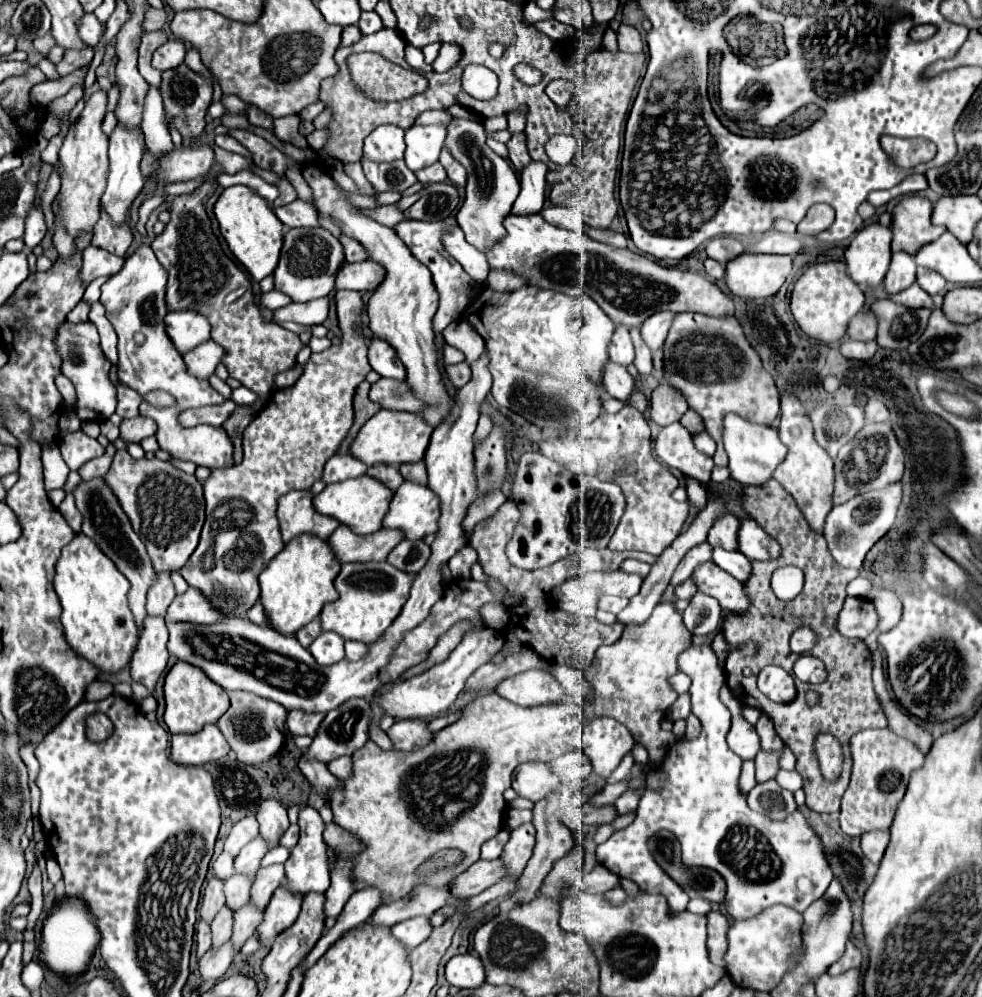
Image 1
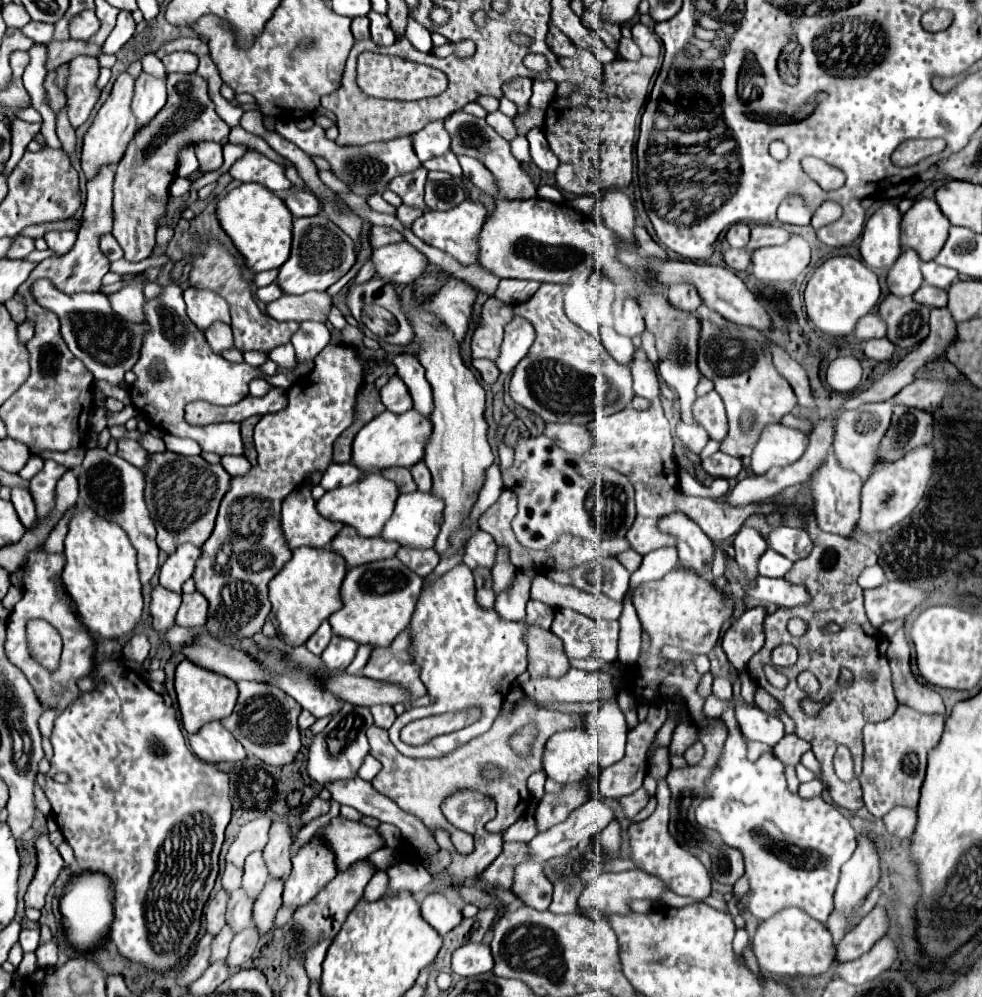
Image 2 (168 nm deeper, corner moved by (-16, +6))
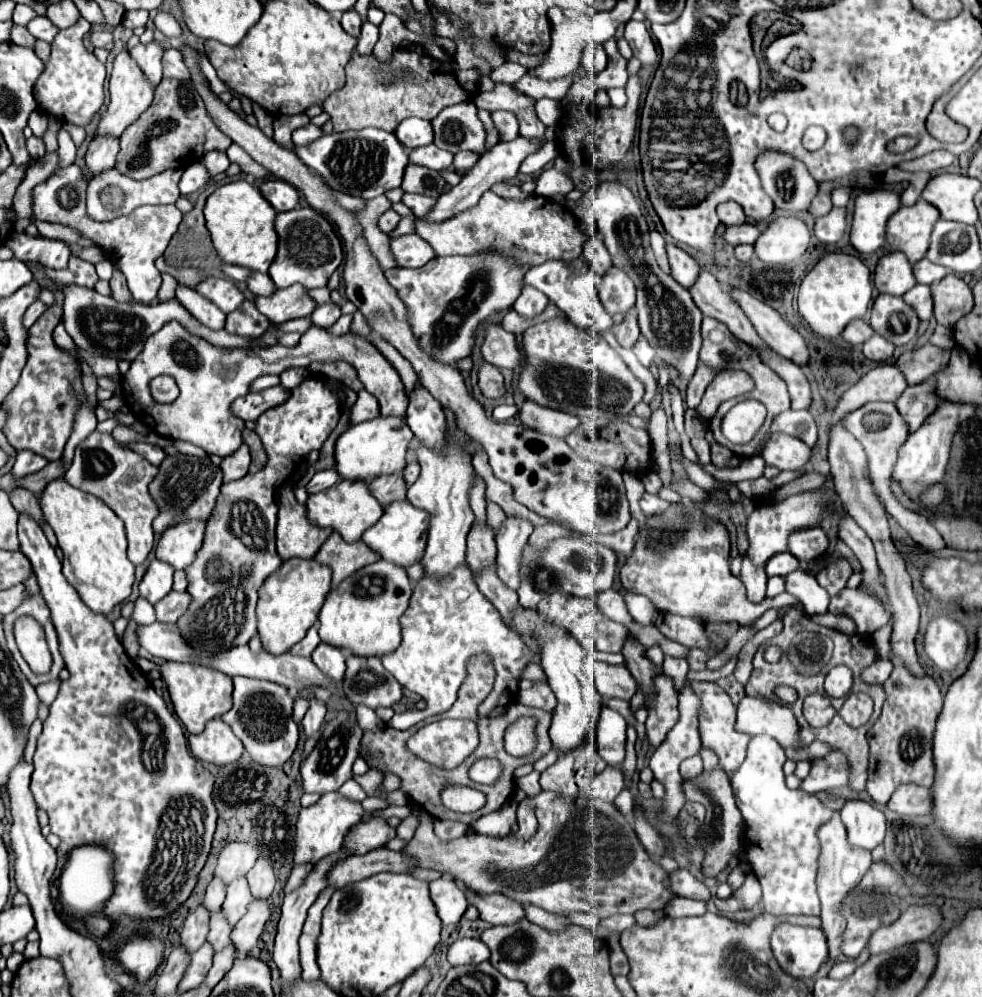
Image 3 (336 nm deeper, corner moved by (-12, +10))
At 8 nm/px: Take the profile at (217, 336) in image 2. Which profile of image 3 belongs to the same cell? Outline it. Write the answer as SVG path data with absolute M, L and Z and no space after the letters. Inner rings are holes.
M180 285L176 287L176 299L208 329L212 331L220 331L224 329L224 321L226 321L226 315L212 303L208 303L206 299L200 299L200 295L196 295L190 287L186 285Z

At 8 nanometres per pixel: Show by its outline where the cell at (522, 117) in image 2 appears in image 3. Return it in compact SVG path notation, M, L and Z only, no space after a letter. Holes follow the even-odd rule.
M494 111L492 117L494 117L494 123L500 131L500 141L512 141L520 135L518 133L520 121L518 121L518 115L514 111Z

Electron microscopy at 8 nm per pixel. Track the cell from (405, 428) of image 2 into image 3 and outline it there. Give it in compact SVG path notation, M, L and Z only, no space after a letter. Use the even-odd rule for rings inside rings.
M378 415L376 419L352 425L336 441L336 469L340 471L342 479L350 481L370 481L376 475L400 473L406 467L406 451L412 437L412 429L402 417Z

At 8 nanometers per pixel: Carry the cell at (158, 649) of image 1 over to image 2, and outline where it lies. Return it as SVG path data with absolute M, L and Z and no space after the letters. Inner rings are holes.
M154 587L152 589L152 601L150 601L150 615L154 619L154 629L158 631L158 635L162 637L164 645L168 645L168 641L164 639L164 633L168 627L174 625L174 617L176 611L180 607L180 595L164 589L164 587Z

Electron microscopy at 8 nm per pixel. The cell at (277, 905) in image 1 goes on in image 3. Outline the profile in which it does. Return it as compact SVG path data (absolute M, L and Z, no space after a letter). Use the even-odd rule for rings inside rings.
M328 793L318 799L312 807L306 807L300 811L298 823L296 823L296 837L294 837L294 865L316 865L328 855L334 855L342 847L344 831L348 831L352 825L360 823L364 817L364 809L360 803L348 801L346 797L338 793Z

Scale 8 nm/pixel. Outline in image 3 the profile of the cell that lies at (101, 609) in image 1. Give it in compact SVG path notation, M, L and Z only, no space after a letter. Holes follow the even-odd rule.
M54 479L46 485L42 499L42 513L58 537L62 549L62 573L78 591L80 599L96 613L108 615L118 603L132 593L134 567L126 557L126 529L124 523L100 499L88 495L64 479Z

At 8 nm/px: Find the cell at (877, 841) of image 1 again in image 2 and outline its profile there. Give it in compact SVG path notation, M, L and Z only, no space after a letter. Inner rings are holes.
M894 807L884 815L884 823L892 835L900 839L912 837L916 829L916 807Z

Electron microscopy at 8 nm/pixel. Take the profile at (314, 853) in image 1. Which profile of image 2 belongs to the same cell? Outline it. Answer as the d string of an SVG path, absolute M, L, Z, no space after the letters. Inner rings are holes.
M334 817L330 825L318 831L336 853L336 867L346 869L356 859L366 859L370 853L384 847L384 839L372 827L366 827L344 817Z

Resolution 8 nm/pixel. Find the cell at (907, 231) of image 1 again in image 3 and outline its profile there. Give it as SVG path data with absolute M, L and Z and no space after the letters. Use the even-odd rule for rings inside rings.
M918 199L912 207L900 207L888 219L888 247L904 251L910 263L920 261L928 251L932 227L938 219L936 207L924 199Z

